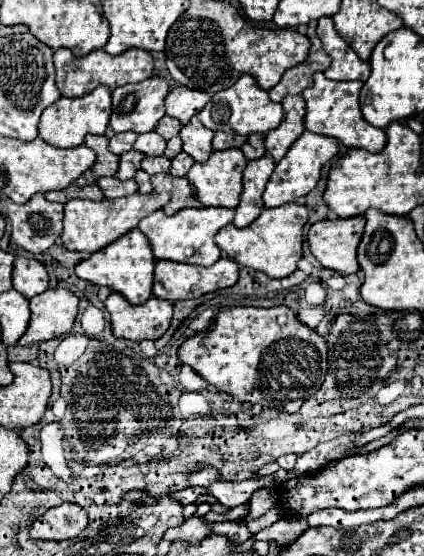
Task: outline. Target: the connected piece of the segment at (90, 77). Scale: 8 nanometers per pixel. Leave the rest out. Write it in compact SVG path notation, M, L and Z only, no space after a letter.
M57 49L53 59L57 69L57 87L63 97L83 97L99 85L115 89L127 83L139 83L153 75L153 57L145 49L129 49L121 55L109 55L103 49L97 49L85 57L75 57L69 49Z

